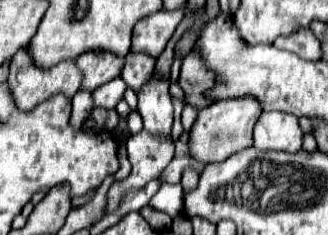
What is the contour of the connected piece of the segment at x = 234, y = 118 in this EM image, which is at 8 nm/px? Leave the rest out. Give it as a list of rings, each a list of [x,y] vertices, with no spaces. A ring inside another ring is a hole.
[[[253,96],[233,98],[233,100],[219,100],[199,110],[199,116],[189,132],[189,152],[191,156],[201,162],[221,162],[227,160],[231,154],[247,148],[253,144],[253,126],[261,114],[261,106]]]

